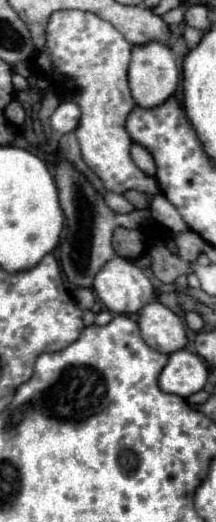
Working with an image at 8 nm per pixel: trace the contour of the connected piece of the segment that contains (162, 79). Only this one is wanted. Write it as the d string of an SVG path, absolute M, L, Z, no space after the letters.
M148 41L148 45L134 45L132 57L130 57L130 69L128 69L128 85L130 93L136 101L136 105L150 109L160 103L164 103L170 95L174 95L178 87L180 71L176 67L172 49L160 41Z

